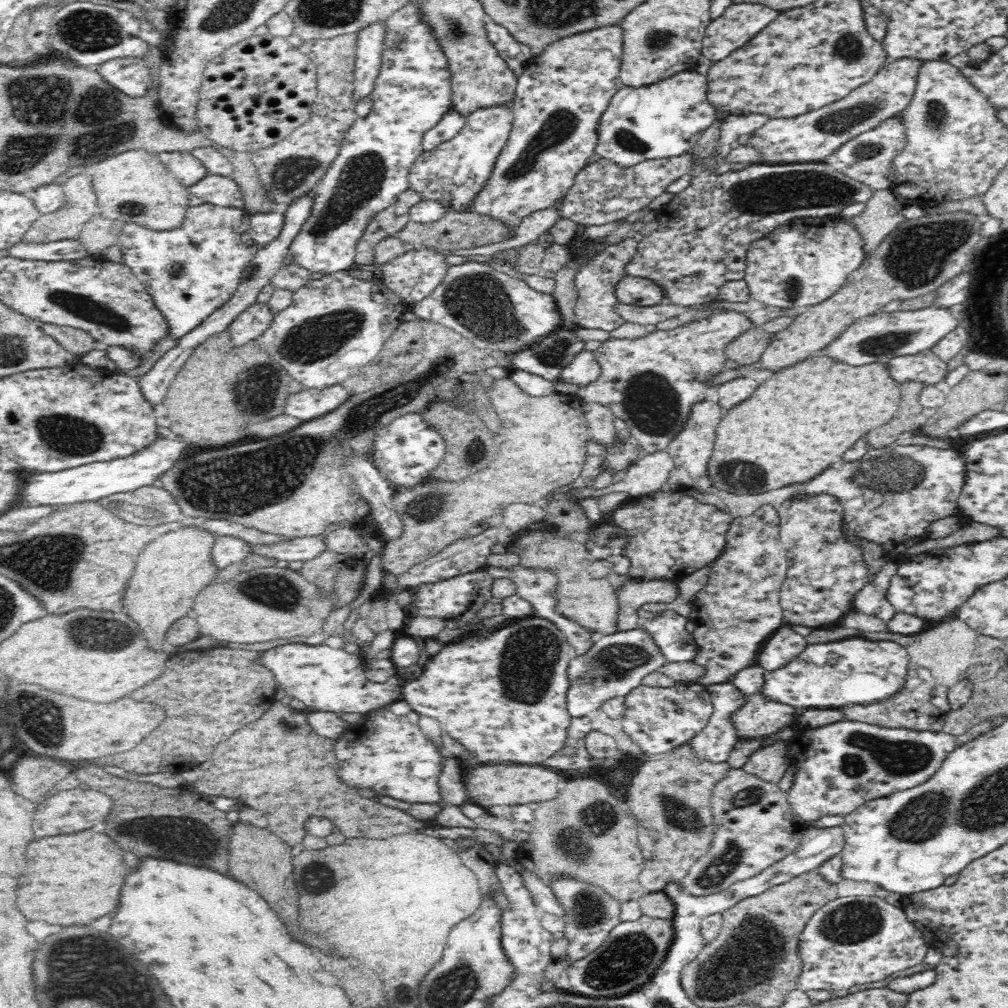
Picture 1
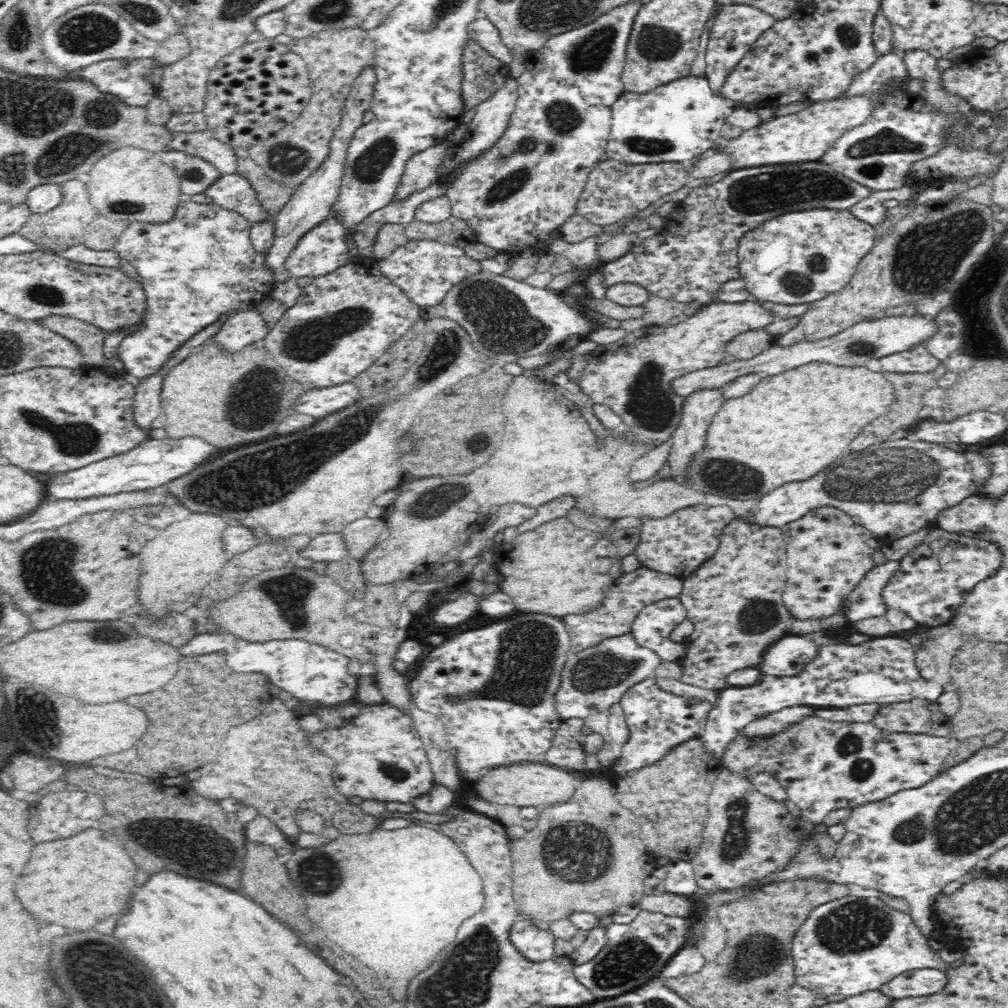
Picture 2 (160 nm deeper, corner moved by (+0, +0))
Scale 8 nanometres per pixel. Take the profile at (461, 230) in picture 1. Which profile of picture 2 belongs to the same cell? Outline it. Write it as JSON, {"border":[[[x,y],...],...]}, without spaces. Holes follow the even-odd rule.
{"border":[[[451,216],[442,222],[422,222],[415,219],[405,225],[403,228],[403,234],[408,238],[408,240],[429,239],[459,246],[460,248],[464,248],[466,244],[474,244],[474,242],[476,242],[474,231],[468,227],[466,222],[456,218],[455,216]]]}

